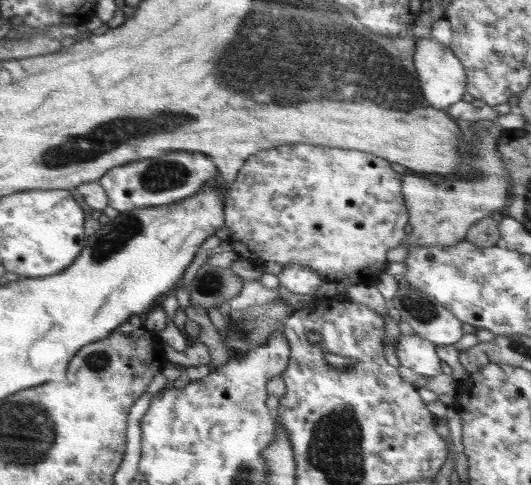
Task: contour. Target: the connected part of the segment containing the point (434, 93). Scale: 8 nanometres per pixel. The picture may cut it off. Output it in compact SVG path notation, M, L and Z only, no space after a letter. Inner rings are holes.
M421 37L416 42L414 65L420 80L423 96L434 109L449 108L462 99L466 93L467 75L463 63L453 51L433 37Z

